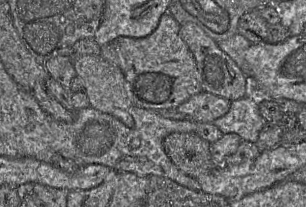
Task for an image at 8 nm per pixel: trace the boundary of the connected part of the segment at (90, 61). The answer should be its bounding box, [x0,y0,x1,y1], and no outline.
[74,55,134,128]

